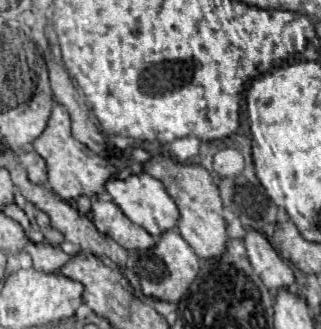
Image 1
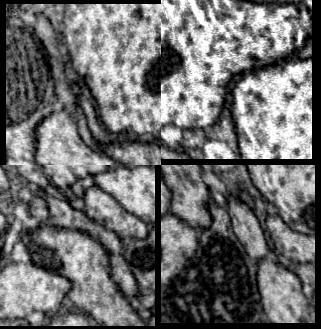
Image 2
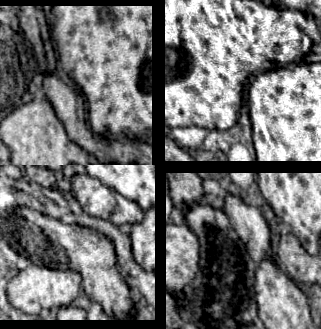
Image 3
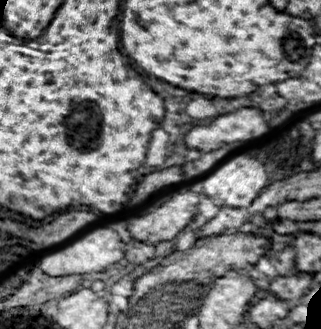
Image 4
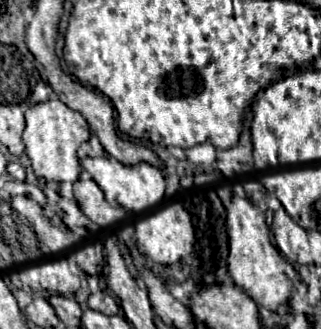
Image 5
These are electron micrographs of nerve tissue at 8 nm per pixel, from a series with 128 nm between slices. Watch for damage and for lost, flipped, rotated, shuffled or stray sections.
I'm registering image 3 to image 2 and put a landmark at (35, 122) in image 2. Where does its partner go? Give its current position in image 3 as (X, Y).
(22, 112)

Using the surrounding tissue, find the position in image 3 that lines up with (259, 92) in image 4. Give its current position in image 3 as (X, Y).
(278, 221)

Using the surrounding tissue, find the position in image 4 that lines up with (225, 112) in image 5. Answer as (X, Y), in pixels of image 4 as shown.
(127, 88)

